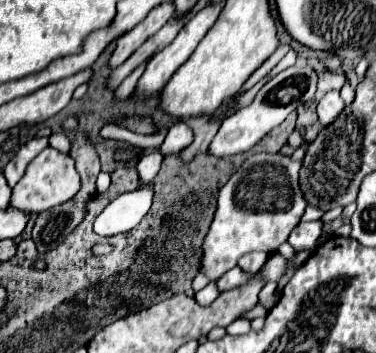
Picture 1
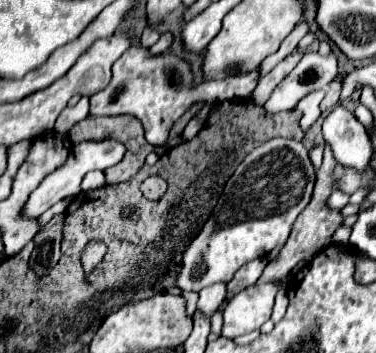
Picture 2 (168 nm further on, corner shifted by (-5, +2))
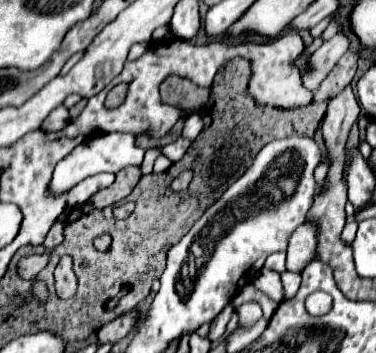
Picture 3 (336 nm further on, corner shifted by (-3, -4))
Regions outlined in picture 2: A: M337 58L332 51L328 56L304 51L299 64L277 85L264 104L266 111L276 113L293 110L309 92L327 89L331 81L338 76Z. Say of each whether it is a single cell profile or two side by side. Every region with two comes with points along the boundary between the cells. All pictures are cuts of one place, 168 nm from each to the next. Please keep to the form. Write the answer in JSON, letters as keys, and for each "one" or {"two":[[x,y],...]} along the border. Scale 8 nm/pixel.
{"A":"one"}

